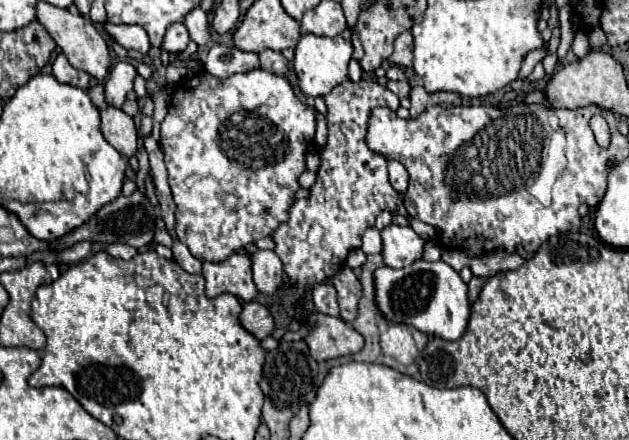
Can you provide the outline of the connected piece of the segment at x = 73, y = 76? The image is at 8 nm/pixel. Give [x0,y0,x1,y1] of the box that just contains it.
[52,54,90,90]

